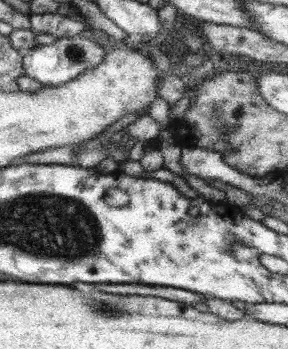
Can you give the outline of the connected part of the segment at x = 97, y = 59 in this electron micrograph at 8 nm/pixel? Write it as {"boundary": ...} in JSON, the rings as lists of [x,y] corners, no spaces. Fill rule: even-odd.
{"boundary":[[[81,35],[69,38],[57,39],[51,44],[38,45],[31,49],[23,58],[22,66],[24,74],[34,78],[44,86],[61,86],[71,79],[77,78],[83,70],[91,70],[100,66],[106,58],[107,50],[95,41],[91,41]]]}

